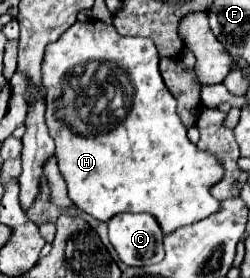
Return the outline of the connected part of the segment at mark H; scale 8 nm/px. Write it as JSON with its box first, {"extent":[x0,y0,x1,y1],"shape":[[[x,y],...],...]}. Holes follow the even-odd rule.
{"extent":[43,19,225,235],"shape":[[[97,19],[77,21],[45,49],[43,87],[47,91],[45,119],[57,145],[59,173],[67,183],[71,201],[83,213],[99,221],[109,221],[119,213],[151,213],[163,233],[169,235],[221,209],[221,203],[211,195],[211,187],[225,175],[223,163],[217,155],[199,149],[187,139],[187,129],[175,111],[177,101],[169,95],[161,79],[159,55],[151,39],[123,37],[113,25]],[[103,59],[109,59],[109,63],[87,65],[89,61]],[[91,103],[109,103],[109,109],[107,105],[93,109]]]}

